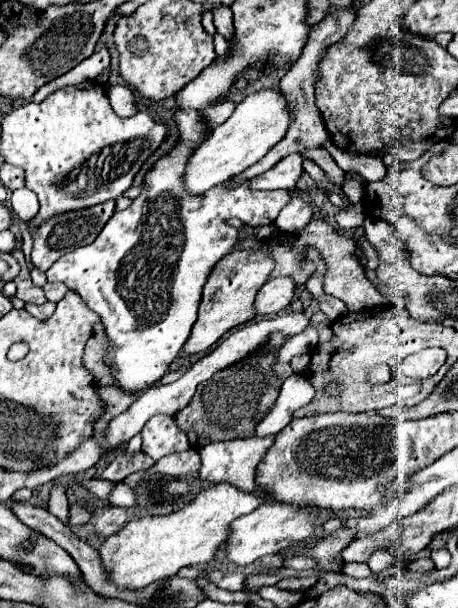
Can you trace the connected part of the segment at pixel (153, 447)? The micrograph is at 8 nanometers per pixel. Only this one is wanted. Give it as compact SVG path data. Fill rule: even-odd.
M153 416L153 420L145 424L141 438L143 452L149 454L153 460L191 448L187 434L181 428L177 428L175 418L171 416Z

